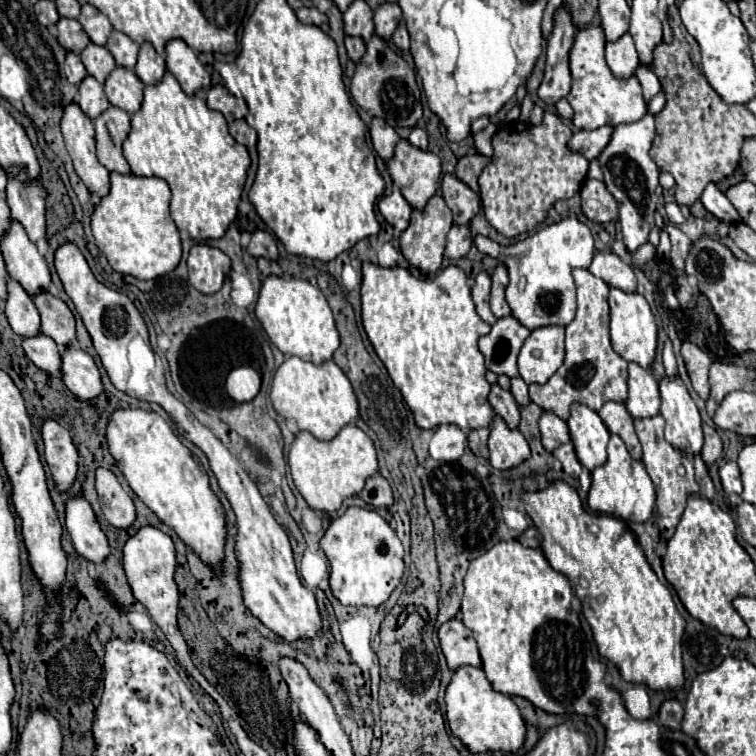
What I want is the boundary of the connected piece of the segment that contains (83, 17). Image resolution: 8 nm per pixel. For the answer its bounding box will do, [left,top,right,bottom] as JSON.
[78,5,112,45]

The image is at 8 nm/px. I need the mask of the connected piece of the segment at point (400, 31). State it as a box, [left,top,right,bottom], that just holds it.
[392,23,410,51]

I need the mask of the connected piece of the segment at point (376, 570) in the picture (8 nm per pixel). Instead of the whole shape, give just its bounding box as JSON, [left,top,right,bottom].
[320,507,404,607]

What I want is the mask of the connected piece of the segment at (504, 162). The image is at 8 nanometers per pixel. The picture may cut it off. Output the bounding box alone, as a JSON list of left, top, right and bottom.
[480,113,588,239]

